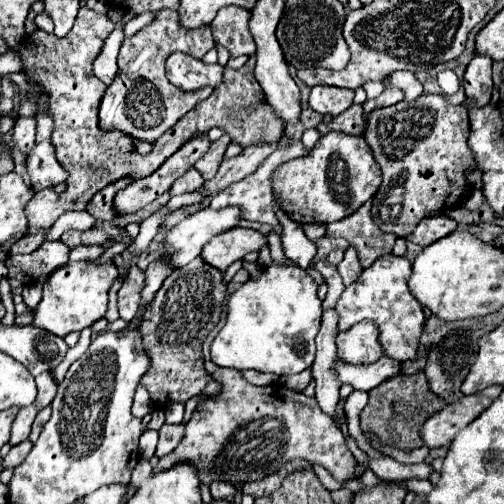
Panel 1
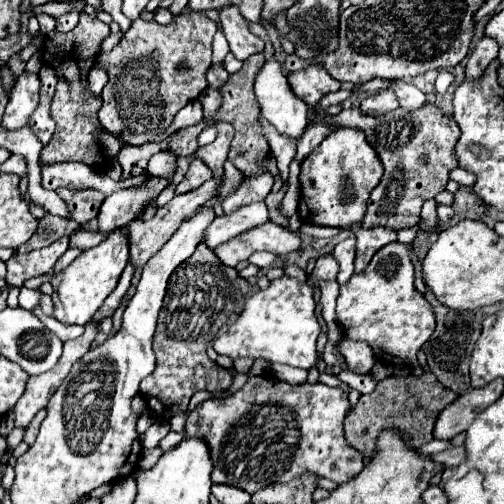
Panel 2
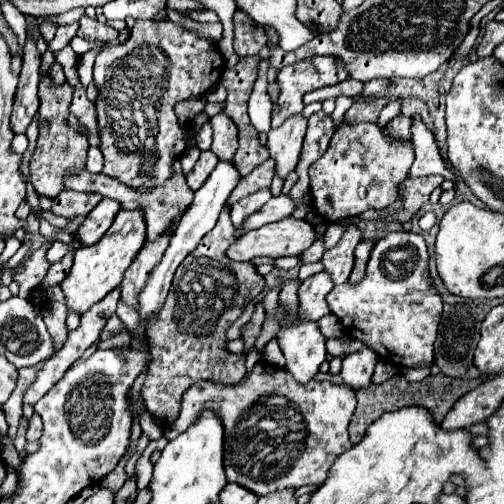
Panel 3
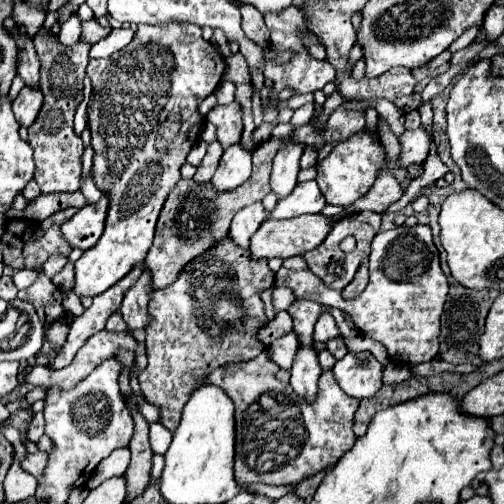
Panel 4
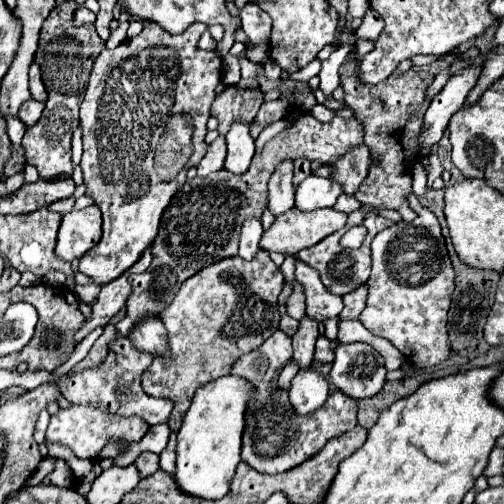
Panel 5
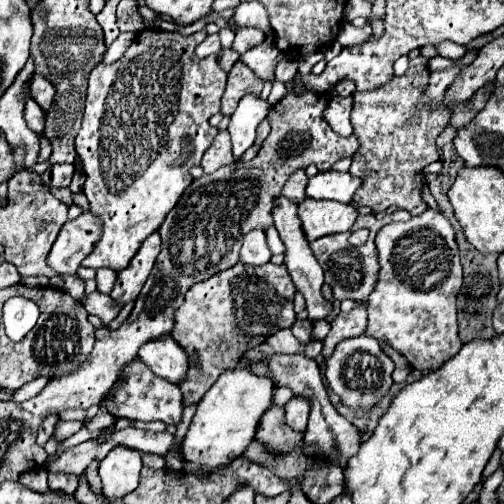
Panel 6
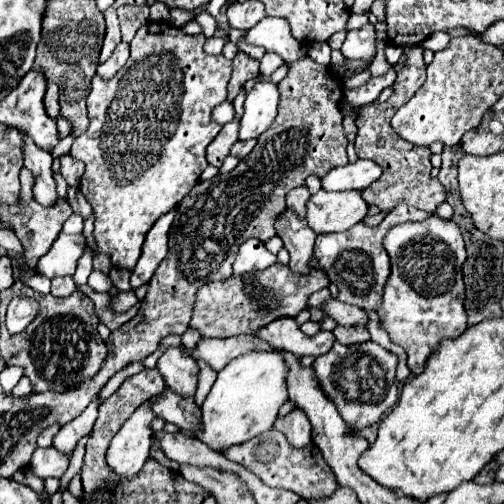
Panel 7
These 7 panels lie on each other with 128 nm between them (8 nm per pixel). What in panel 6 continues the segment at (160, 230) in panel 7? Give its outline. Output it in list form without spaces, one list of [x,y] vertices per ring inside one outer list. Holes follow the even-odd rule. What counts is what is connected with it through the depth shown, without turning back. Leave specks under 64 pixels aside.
[[[156,230],[144,240],[144,244],[140,246],[140,252],[132,258],[132,264],[128,264],[128,268],[124,268],[118,274],[116,286],[110,292],[110,296],[120,304],[136,300],[140,294],[140,288],[144,286],[144,280],[148,280],[150,270],[154,268],[158,254],[160,254],[160,234]]]

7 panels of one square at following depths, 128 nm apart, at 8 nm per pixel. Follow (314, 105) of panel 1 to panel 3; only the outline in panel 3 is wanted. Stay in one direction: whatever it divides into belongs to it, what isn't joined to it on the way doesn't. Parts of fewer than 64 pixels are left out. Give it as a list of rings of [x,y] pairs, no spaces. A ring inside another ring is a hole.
[[[318,56],[318,64],[312,60],[296,62],[278,72],[278,104],[280,112],[272,114],[272,126],[280,126],[282,120],[302,112],[302,94],[338,84],[336,66],[328,56]]]

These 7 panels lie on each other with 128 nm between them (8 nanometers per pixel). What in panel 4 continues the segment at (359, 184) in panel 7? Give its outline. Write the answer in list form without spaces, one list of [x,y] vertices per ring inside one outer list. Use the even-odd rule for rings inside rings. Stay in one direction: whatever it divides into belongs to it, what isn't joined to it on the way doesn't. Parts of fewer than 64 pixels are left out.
[[[316,180],[300,182],[294,188],[292,196],[288,196],[276,204],[270,218],[284,220],[284,218],[300,216],[300,214],[314,214],[314,212],[322,212],[324,206],[326,206],[326,198],[322,196]]]

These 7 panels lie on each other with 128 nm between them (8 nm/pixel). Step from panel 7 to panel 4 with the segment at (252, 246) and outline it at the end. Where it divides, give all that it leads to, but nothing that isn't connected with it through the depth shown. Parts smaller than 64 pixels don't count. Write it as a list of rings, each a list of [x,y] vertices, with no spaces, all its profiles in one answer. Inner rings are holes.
[[[252,204],[248,208],[242,208],[240,212],[236,212],[234,220],[232,220],[232,226],[230,226],[230,236],[232,240],[248,250],[250,248],[250,238],[254,236],[254,232],[260,228],[260,224],[266,220],[266,214],[264,214],[264,208],[262,204]]]

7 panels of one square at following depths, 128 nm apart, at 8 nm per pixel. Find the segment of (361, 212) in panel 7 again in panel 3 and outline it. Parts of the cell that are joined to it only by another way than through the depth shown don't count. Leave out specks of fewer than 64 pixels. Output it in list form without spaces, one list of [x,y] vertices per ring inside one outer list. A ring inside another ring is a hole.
[[[284,218],[238,236],[236,244],[228,250],[228,256],[236,262],[248,262],[260,256],[300,256],[306,248],[312,246],[314,240],[316,230],[310,222],[298,218]]]

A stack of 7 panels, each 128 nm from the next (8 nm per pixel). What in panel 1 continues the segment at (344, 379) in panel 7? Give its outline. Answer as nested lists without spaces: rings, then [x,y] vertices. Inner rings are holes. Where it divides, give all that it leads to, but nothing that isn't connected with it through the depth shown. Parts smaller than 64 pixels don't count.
[[[356,324],[346,332],[340,332],[336,338],[338,356],[348,364],[372,364],[382,356],[378,344],[378,332],[374,324]]]

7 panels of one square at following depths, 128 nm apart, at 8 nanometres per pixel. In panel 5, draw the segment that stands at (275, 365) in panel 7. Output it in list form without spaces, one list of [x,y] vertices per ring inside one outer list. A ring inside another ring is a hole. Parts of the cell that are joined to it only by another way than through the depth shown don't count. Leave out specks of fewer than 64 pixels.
[[[234,374],[216,378],[196,390],[178,432],[178,458],[174,480],[180,484],[182,492],[206,500],[218,500],[228,492],[230,480],[240,462],[244,414],[254,396],[256,388],[248,380]]]

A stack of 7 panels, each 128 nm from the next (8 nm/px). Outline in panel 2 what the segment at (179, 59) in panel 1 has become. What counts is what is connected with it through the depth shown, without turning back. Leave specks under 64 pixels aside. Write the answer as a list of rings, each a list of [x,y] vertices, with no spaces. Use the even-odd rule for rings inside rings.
[[[212,66],[208,70],[208,84],[212,88],[222,88],[222,84],[228,80],[228,72],[224,70],[224,66]]]

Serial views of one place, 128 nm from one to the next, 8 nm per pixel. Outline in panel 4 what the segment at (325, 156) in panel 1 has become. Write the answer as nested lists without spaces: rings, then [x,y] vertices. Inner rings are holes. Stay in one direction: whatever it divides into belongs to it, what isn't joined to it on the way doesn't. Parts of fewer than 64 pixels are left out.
[[[420,126],[416,130],[406,130],[400,136],[400,144],[402,144],[402,158],[400,164],[406,168],[412,162],[424,162],[430,146],[432,146],[432,138],[426,134],[426,128]],[[364,130],[364,132],[344,140],[344,144],[338,144],[320,164],[316,164],[316,168],[318,168],[316,182],[322,190],[322,194],[326,196],[328,204],[350,206],[354,200],[358,200],[360,196],[364,196],[370,190],[380,166],[386,166],[384,148],[382,148],[378,136],[372,136],[372,134],[368,134],[368,130]]]

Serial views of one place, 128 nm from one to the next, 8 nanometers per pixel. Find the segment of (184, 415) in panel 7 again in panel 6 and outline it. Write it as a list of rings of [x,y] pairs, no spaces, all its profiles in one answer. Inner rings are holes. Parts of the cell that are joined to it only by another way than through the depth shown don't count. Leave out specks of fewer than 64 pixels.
[[[134,360],[132,364],[128,364],[122,376],[126,378],[124,386],[118,388],[112,398],[106,400],[108,412],[114,418],[132,418],[142,422],[162,420],[166,424],[180,424],[184,404],[182,404],[182,392],[176,384],[170,384],[168,380],[160,380],[158,376],[154,376],[154,372],[140,360]]]

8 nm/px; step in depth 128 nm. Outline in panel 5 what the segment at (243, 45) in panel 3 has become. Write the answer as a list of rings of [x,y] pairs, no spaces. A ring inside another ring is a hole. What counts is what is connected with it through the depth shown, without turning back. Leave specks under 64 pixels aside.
[[[248,2],[240,10],[240,24],[242,24],[242,30],[246,32],[246,36],[250,38],[252,44],[258,44],[258,46],[266,46],[268,44],[272,20],[258,4]]]

